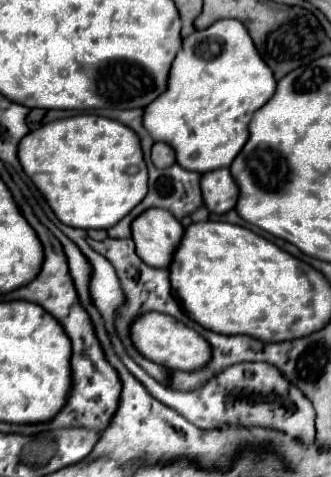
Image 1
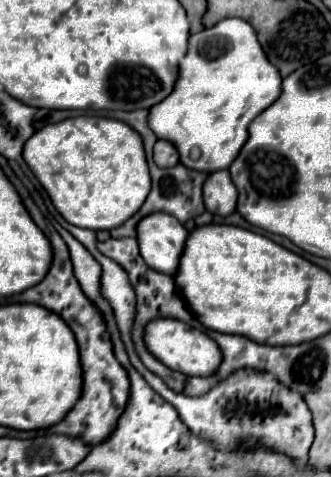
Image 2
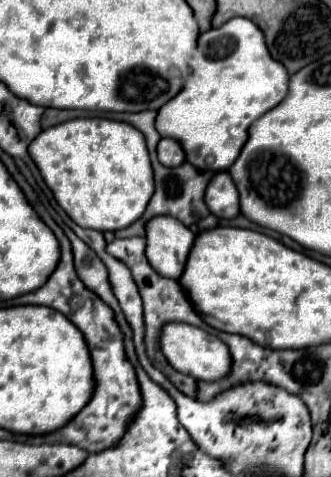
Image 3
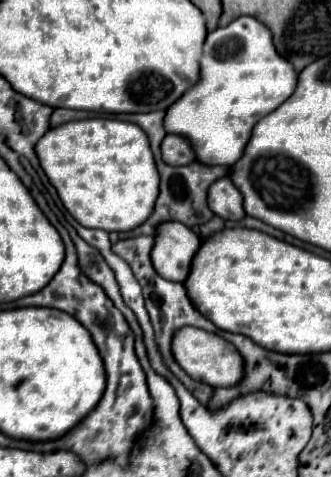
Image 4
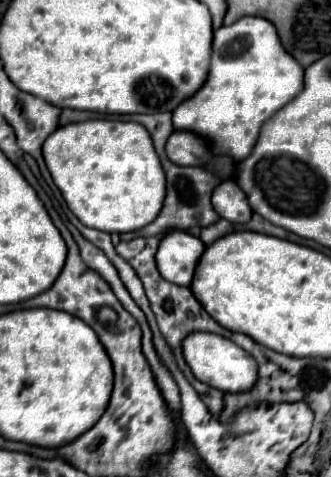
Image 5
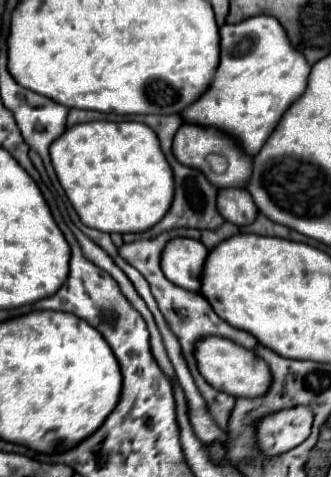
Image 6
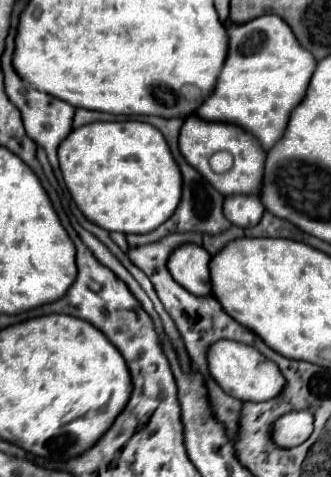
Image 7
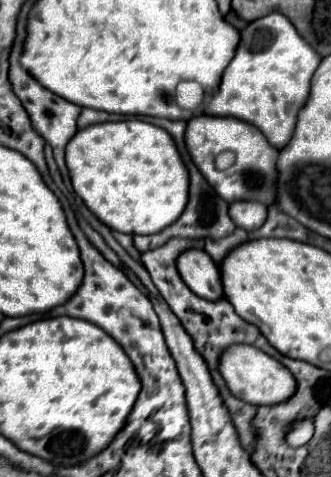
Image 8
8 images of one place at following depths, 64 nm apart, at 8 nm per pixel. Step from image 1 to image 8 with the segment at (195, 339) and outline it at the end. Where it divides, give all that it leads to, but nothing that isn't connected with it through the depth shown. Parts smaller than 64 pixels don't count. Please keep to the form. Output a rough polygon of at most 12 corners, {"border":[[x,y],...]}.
{"border":[[236,344],[220,358],[230,392],[254,406],[296,394],[284,364]]}

